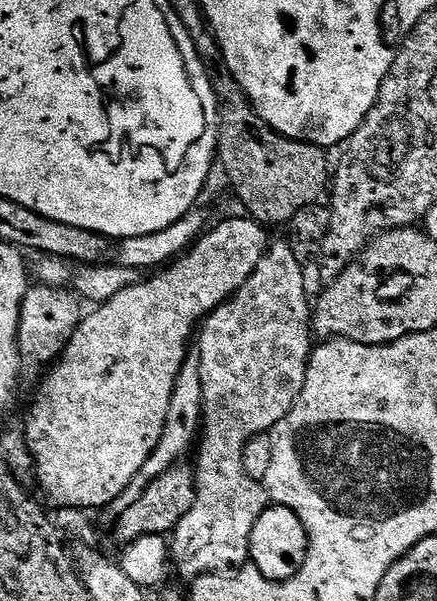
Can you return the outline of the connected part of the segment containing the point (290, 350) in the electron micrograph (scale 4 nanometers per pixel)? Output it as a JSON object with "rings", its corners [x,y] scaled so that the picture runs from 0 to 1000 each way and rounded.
{"rings":[[[618,401],[616,413],[606,424],[593,433],[593,439],[579,448],[579,458],[551,474],[533,494],[508,502],[476,529],[467,531],[455,542],[455,562],[460,556],[460,676],[469,681],[469,710],[455,715],[455,735],[460,744],[451,749],[451,769],[446,767],[446,804],[451,817],[437,839],[437,845],[410,865],[405,880],[391,889],[391,935],[405,948],[428,965],[444,965],[465,955],[501,955],[538,952],[572,933],[570,907],[574,905],[574,885],[584,879],[584,865],[602,854],[611,840],[611,817],[590,797],[584,797],[561,784],[561,774],[551,764],[551,752],[561,745],[561,737],[588,722],[622,717],[625,709],[657,692],[657,686],[680,671],[680,659],[698,637],[698,612],[707,607],[712,574],[712,496],[698,491],[698,456],[693,438],[675,433],[675,419],[666,419],[659,401]]]}

